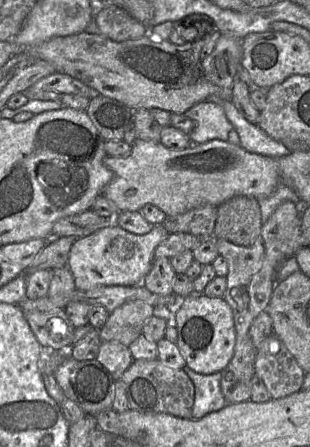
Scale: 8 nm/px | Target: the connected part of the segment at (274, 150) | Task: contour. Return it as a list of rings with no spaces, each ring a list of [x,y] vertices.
[[[208,98],[208,100],[215,101],[223,107],[227,119],[239,135],[240,146],[246,151],[272,158],[284,157],[291,153],[284,144],[274,140],[258,125],[243,117],[231,100],[220,98]]]

